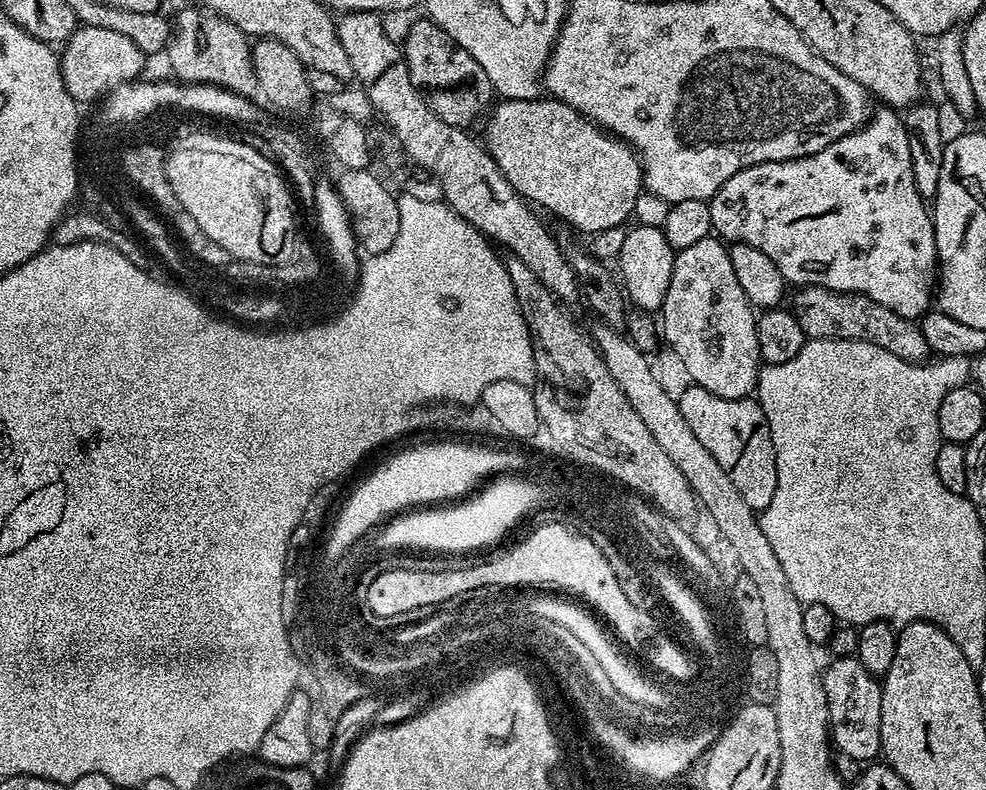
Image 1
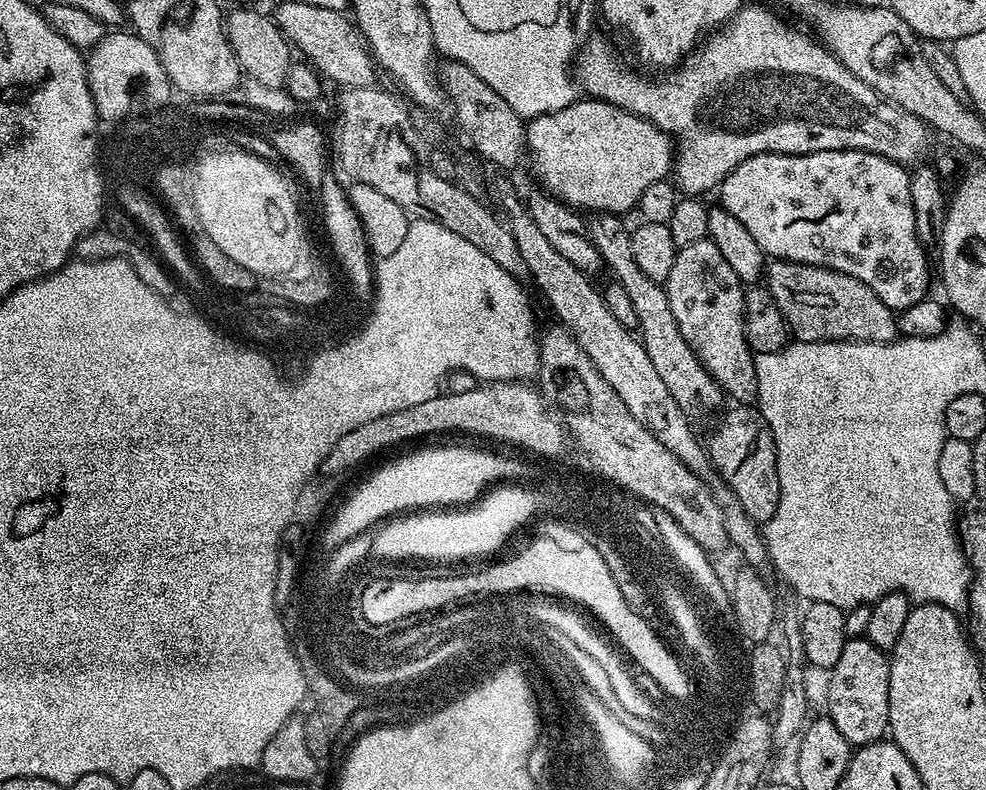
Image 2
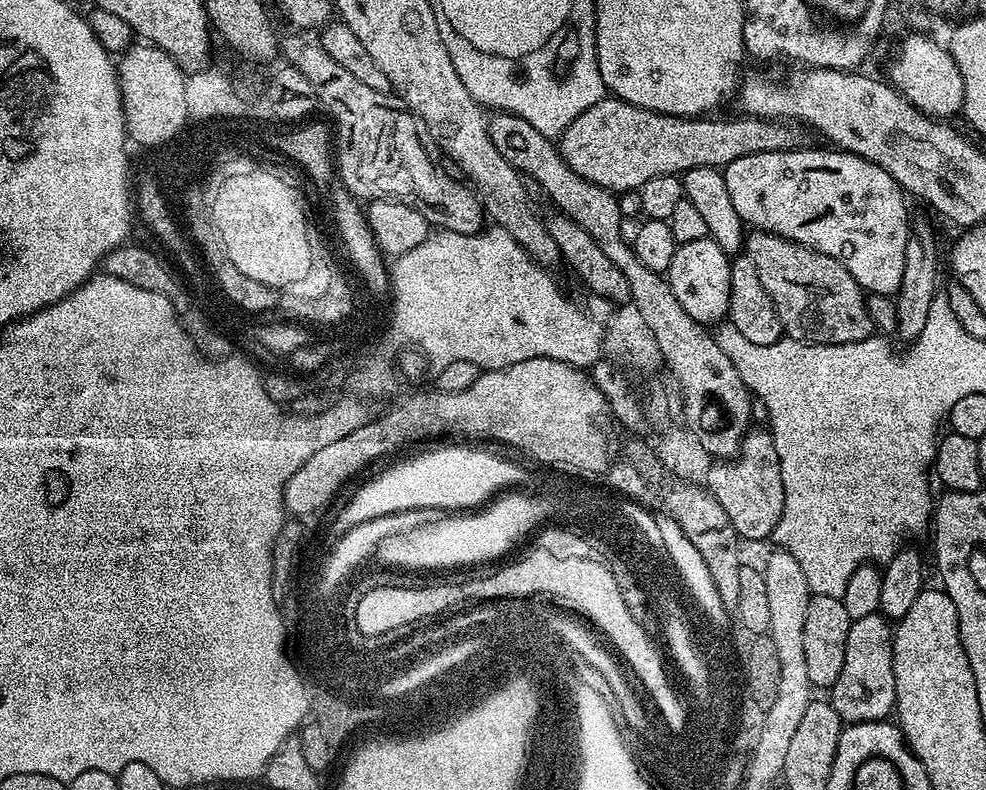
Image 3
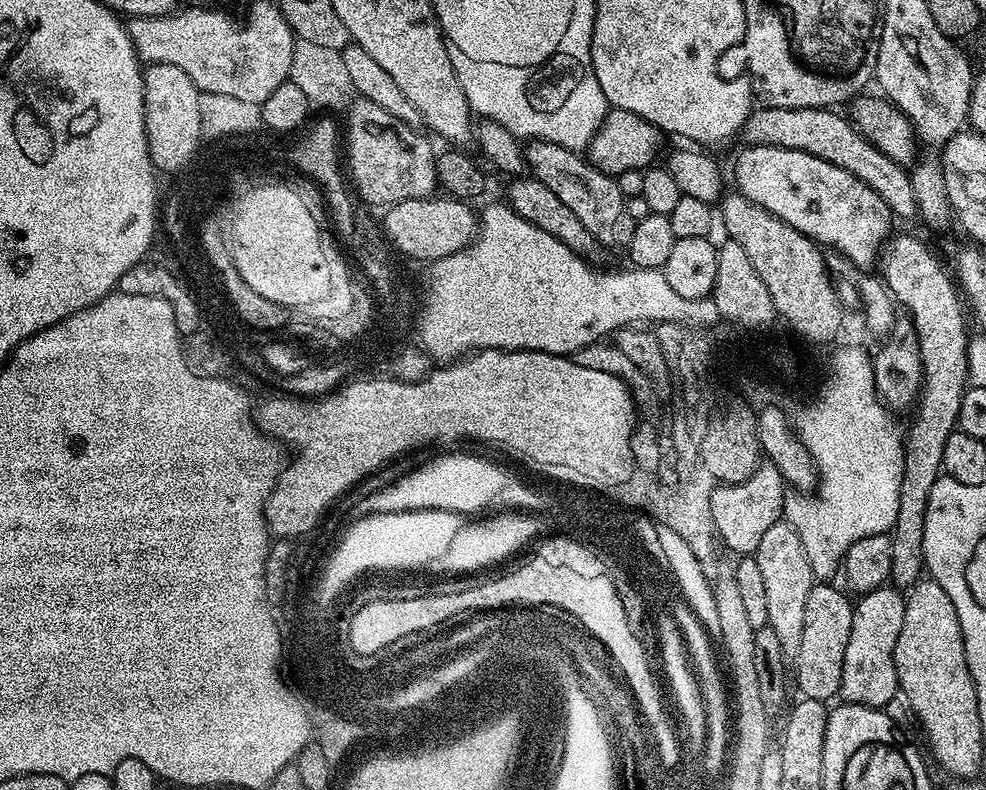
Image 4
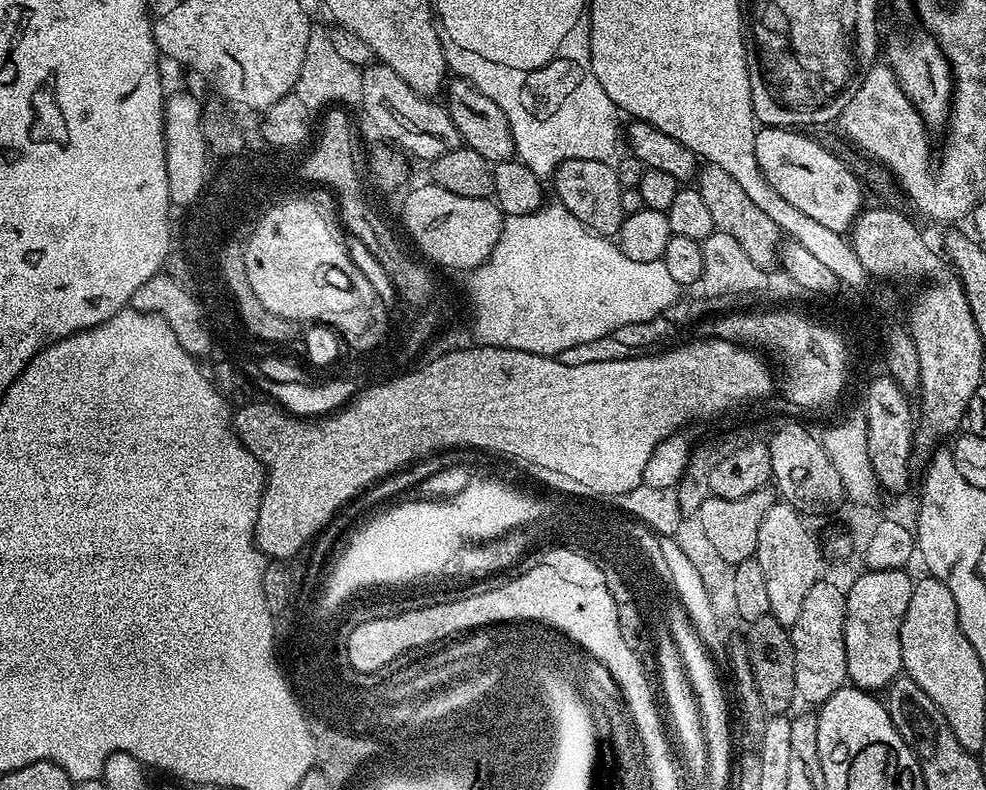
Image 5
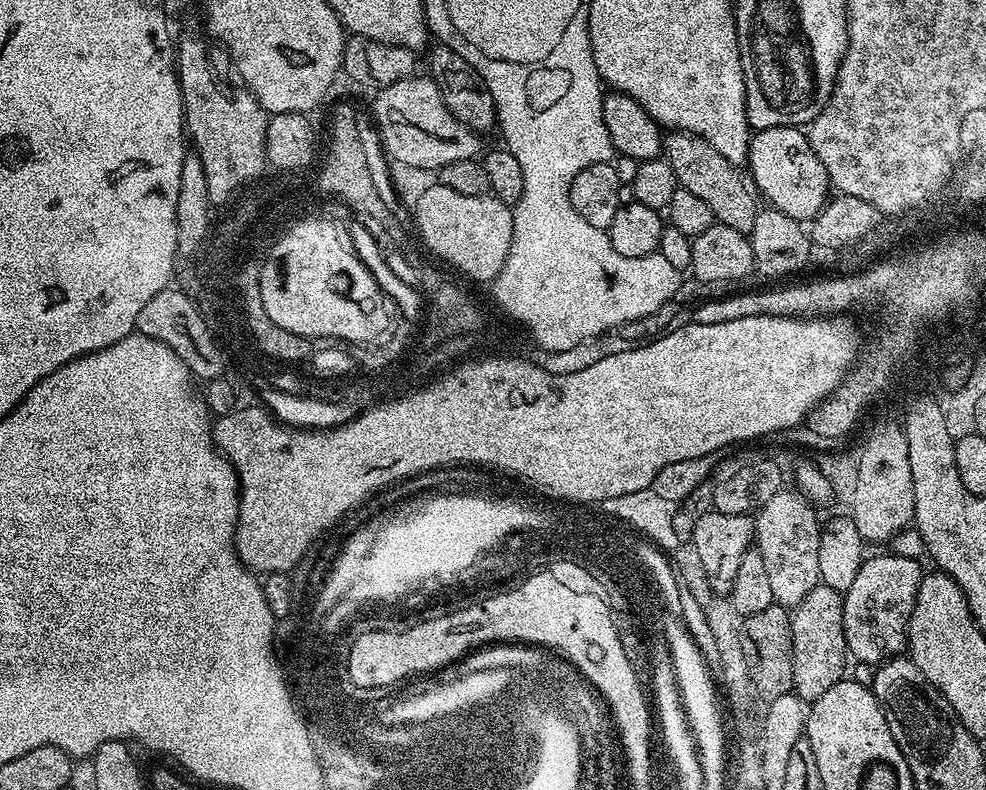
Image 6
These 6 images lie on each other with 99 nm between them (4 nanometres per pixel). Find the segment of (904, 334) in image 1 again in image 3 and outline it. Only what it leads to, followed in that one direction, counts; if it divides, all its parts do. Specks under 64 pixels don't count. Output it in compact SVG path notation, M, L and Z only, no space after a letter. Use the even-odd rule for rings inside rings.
M759 230L747 233L743 251L754 262L754 267L758 270L759 281L762 282L763 289L770 296L774 309L781 318L781 325L784 328L783 335L787 339L807 344L849 344L865 340L866 337L873 335L874 325L864 301L866 293L860 283L852 277L850 270L842 266L842 262L818 250L808 248L805 244L796 244L793 240L775 236L773 232Z

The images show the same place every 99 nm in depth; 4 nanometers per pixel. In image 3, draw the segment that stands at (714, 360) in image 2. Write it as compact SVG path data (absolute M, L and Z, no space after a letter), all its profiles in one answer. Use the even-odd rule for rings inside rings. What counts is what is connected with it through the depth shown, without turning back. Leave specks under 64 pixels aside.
M699 240L676 245L674 258L670 258L670 266L666 279L670 290L674 290L674 298L682 302L682 310L690 314L699 324L711 325L711 320L720 322L728 315L731 294L732 260L713 240Z

